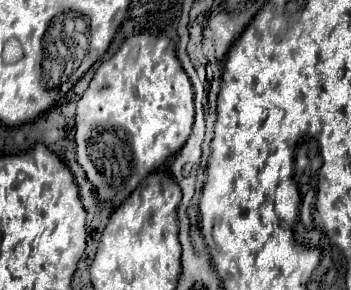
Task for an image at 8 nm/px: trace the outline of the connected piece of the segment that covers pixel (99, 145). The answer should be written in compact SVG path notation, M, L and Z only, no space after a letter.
M150 34L128 36L122 42L122 46L118 48L118 52L98 66L90 86L86 88L86 92L78 100L78 110L76 110L76 156L78 156L78 164L84 168L86 178L94 186L98 198L114 204L114 208L116 208L118 204L122 204L130 196L130 192L144 180L144 176L148 176L148 172L154 172L156 168L160 168L168 158L172 158L176 154L176 150L182 148L188 132L192 130L192 120L194 120L194 90L192 90L192 82L188 80L178 56L176 56L174 42L166 36L150 36Z

